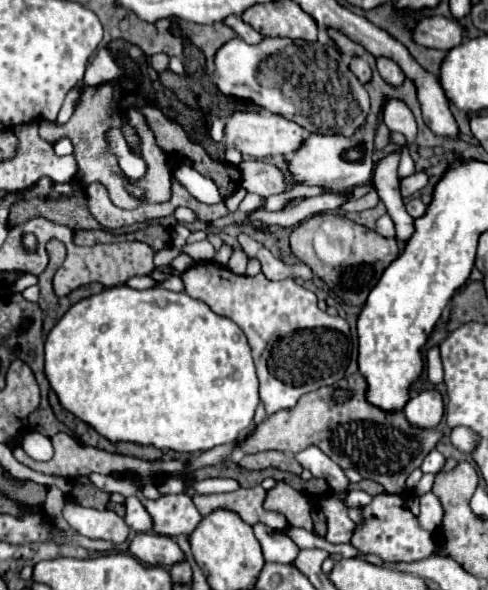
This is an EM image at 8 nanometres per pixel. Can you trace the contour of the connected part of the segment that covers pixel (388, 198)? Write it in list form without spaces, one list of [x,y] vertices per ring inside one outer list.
[[[401,150],[389,152],[385,158],[381,158],[375,166],[373,184],[377,188],[379,198],[383,200],[387,214],[395,222],[397,228],[397,240],[407,242],[409,236],[413,236],[413,218],[407,214],[403,198],[399,194],[399,180],[397,180],[397,166],[399,166]]]

